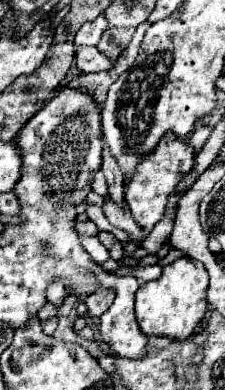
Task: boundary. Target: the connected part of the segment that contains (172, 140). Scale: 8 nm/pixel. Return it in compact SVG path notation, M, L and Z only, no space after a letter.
M165 133L165 137L161 137L157 147L153 151L145 153L139 159L135 171L125 177L125 201L127 201L135 221L141 225L141 229L145 233L151 233L153 225L163 217L169 195L173 193L177 183L191 171L193 157L195 157L193 147L187 139L181 139L173 133Z

